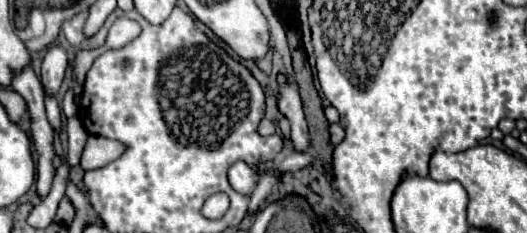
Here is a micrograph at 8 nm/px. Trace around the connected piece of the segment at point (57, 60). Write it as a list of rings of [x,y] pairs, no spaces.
[[[61,46],[49,48],[49,52],[45,54],[45,60],[43,60],[43,66],[41,66],[41,84],[43,84],[45,94],[57,96],[67,66],[69,66],[67,52]]]

